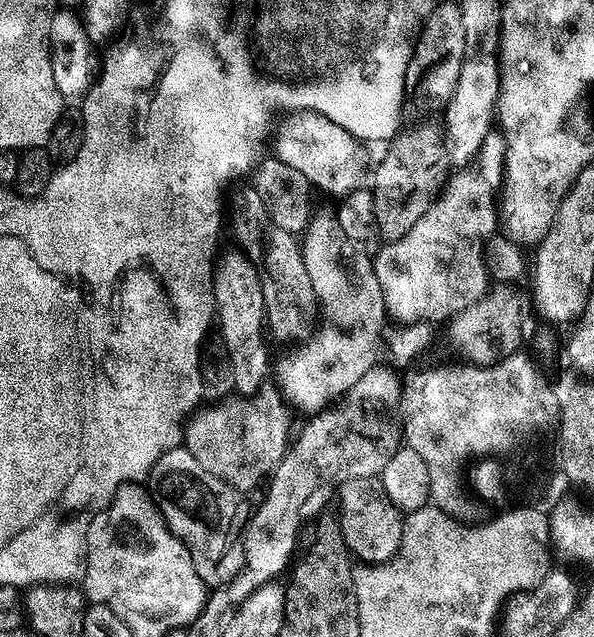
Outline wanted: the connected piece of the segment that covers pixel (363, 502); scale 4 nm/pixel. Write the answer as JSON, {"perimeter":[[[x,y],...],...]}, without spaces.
{"perimeter":[[[380,477],[350,478],[337,488],[335,498],[339,502],[337,517],[343,539],[356,559],[365,564],[378,564],[395,555],[403,535],[403,514],[389,500]]]}

